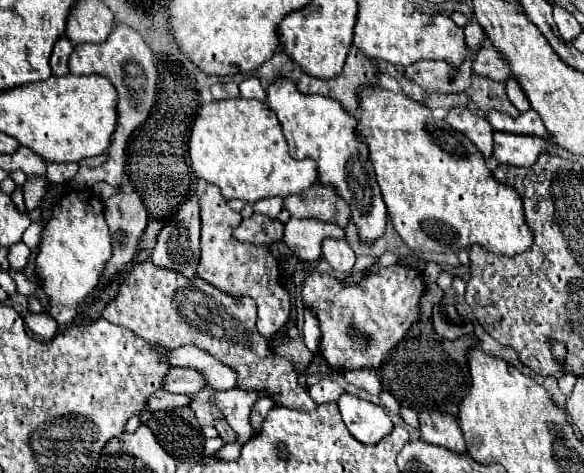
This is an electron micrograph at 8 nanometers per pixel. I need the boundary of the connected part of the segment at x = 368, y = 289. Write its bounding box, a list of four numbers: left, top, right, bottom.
[302,263,422,371]

